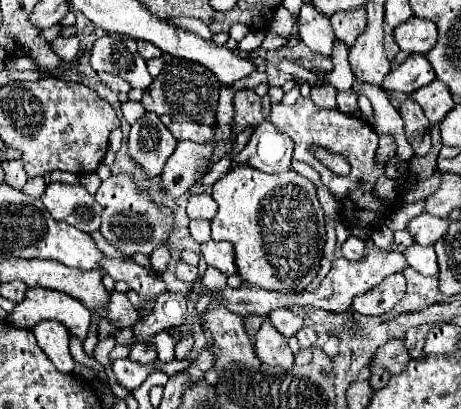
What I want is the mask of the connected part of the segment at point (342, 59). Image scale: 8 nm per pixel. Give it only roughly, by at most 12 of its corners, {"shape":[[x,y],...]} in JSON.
{"shape":[[334,43],[334,71],[328,85],[360,89],[348,65],[348,47]]}

